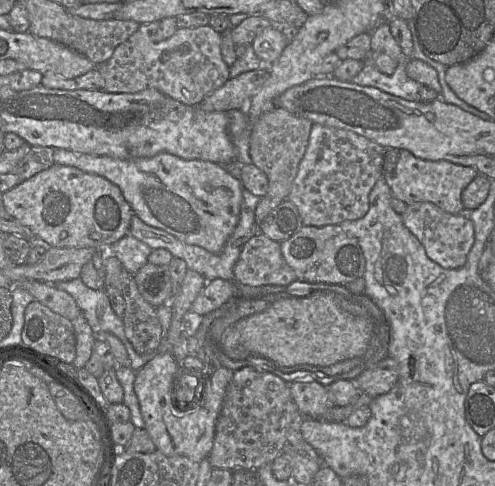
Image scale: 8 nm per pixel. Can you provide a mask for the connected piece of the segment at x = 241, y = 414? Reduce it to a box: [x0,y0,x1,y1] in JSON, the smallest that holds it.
[207,366,299,470]

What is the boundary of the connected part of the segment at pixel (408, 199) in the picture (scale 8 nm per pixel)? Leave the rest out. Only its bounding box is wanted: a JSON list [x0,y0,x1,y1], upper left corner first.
[382,149,478,214]

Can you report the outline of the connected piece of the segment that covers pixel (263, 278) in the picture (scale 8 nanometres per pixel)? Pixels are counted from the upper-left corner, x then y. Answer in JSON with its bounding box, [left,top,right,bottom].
[234,233,305,286]

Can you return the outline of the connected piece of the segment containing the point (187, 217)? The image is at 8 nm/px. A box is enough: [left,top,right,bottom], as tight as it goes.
[54,148,243,253]

